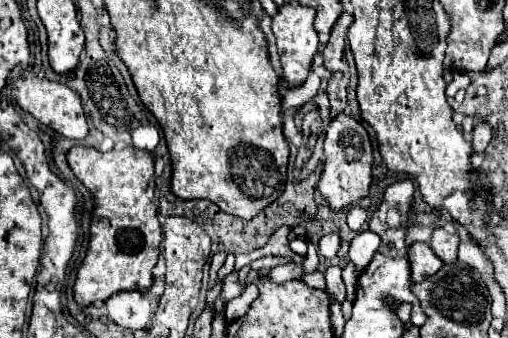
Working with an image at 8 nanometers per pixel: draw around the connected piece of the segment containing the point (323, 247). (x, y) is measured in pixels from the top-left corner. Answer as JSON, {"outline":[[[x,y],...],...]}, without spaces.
{"outline":[[[327,234],[323,236],[318,245],[318,252],[320,255],[324,256],[326,259],[332,259],[341,246],[341,240],[337,234]]]}

